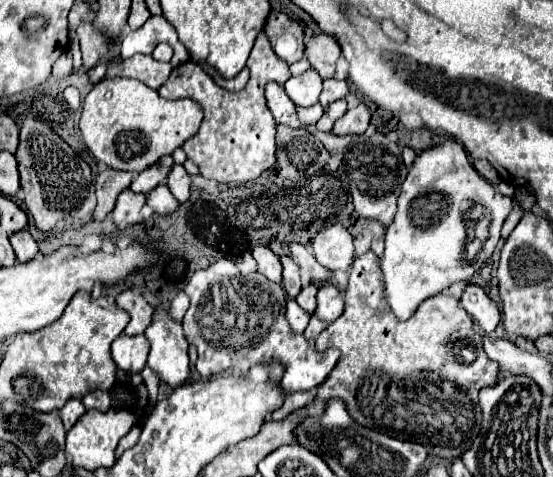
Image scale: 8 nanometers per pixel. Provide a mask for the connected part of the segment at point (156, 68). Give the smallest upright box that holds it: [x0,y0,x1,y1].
[105,56,173,88]

